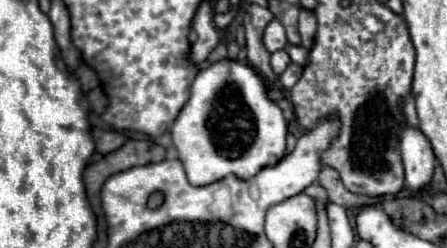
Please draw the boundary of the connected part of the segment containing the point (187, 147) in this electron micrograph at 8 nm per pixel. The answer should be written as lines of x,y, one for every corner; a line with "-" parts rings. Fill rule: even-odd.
224,59
202,69
192,81
190,99
186,101
186,105
182,107
180,115
172,125
172,141
178,149
178,159
182,161
186,169
186,177
192,185
198,185
198,187
210,185
220,181
222,175
236,175
238,179
246,181
252,175
256,175
260,169
272,167
284,157
286,121
280,107
268,99
264,79
250,65
-
226,87
238,89
238,95
242,99
244,127
242,127
242,139
228,141
228,147
222,151
216,147
216,143
210,137
208,117

